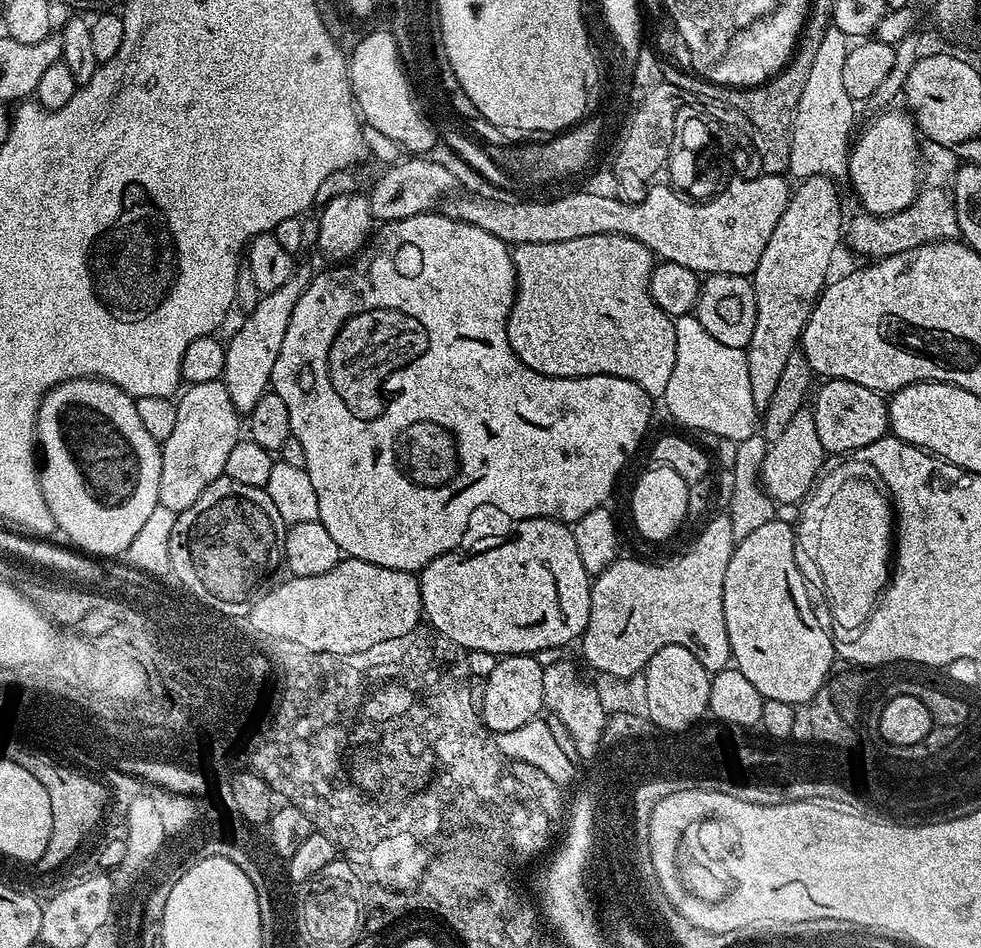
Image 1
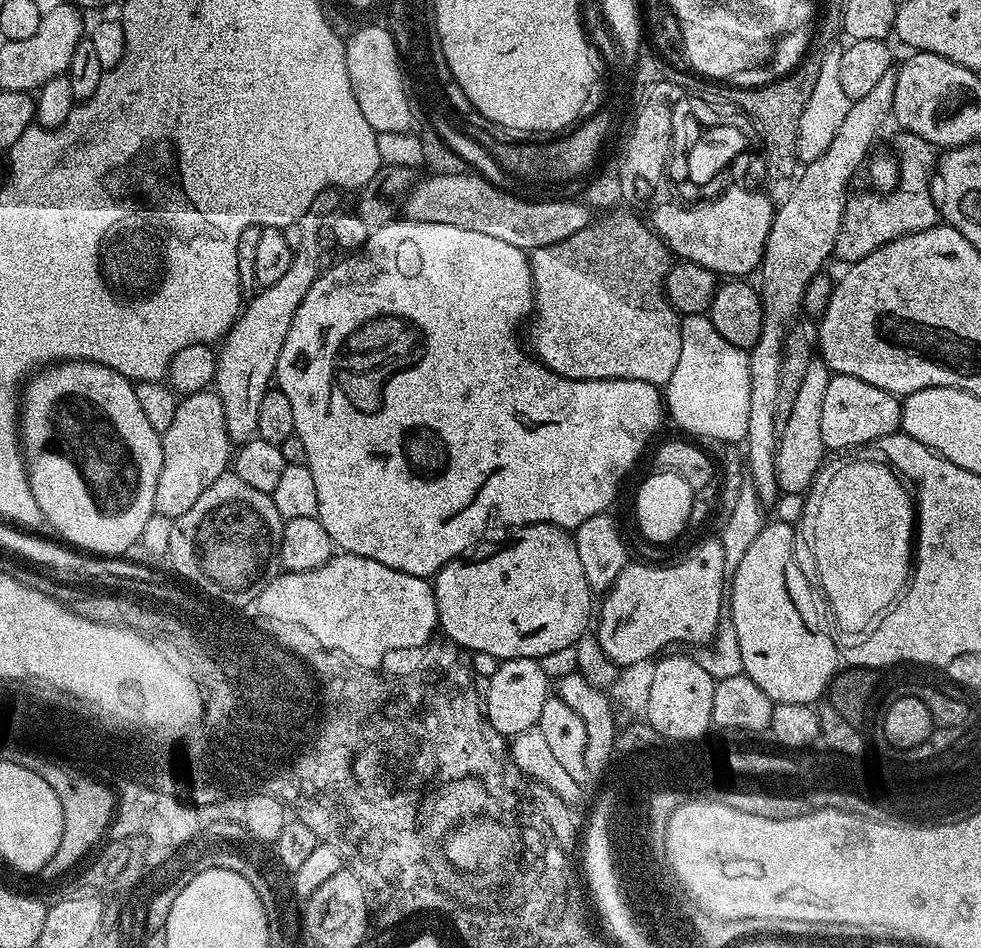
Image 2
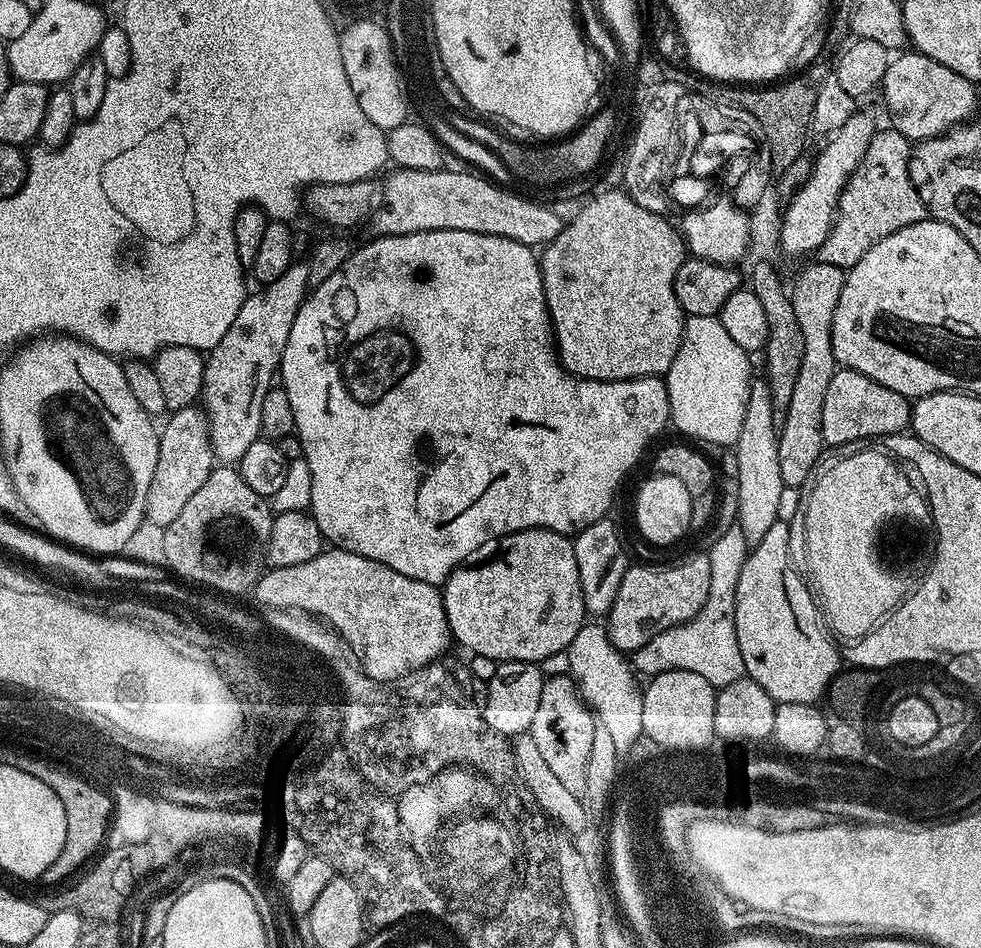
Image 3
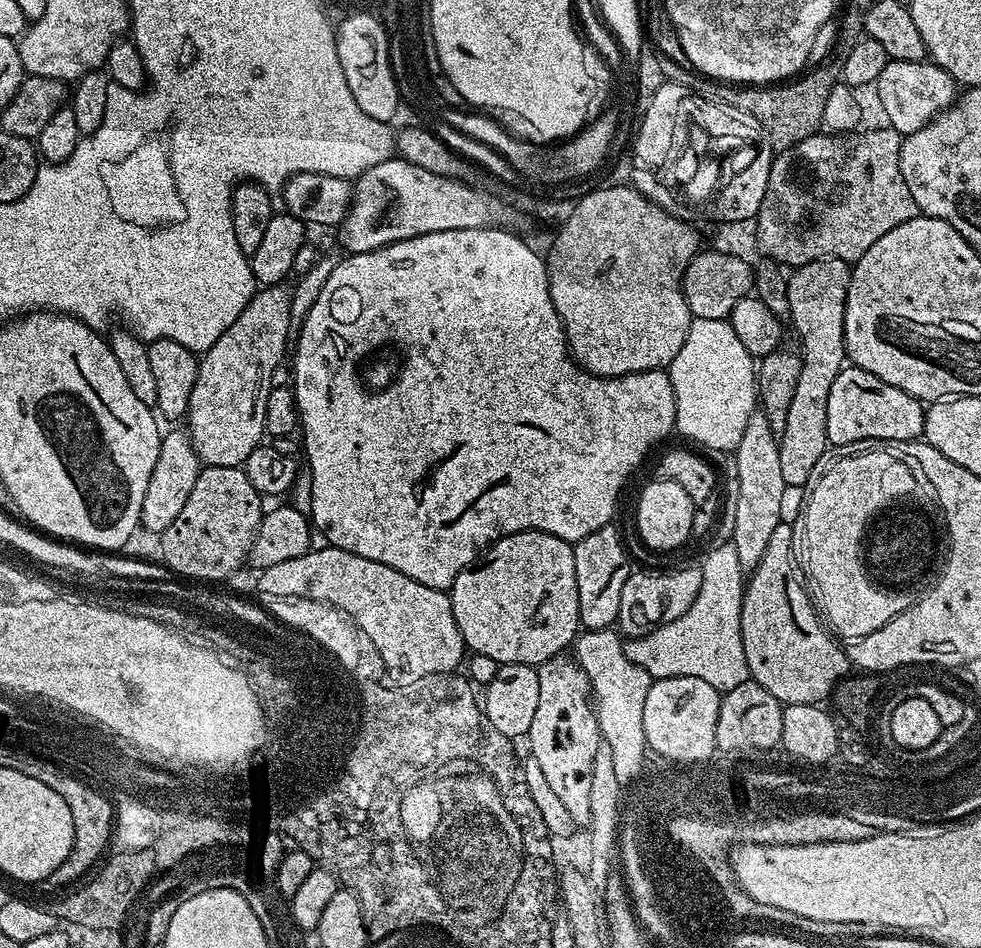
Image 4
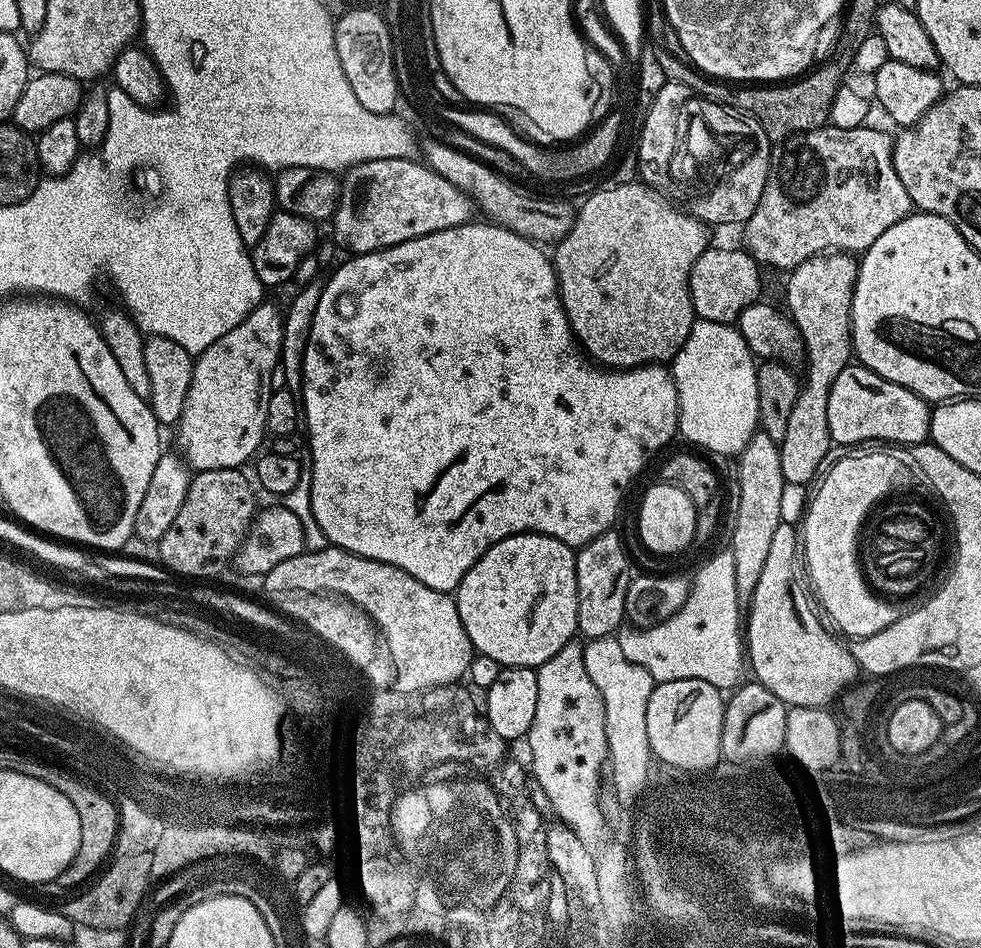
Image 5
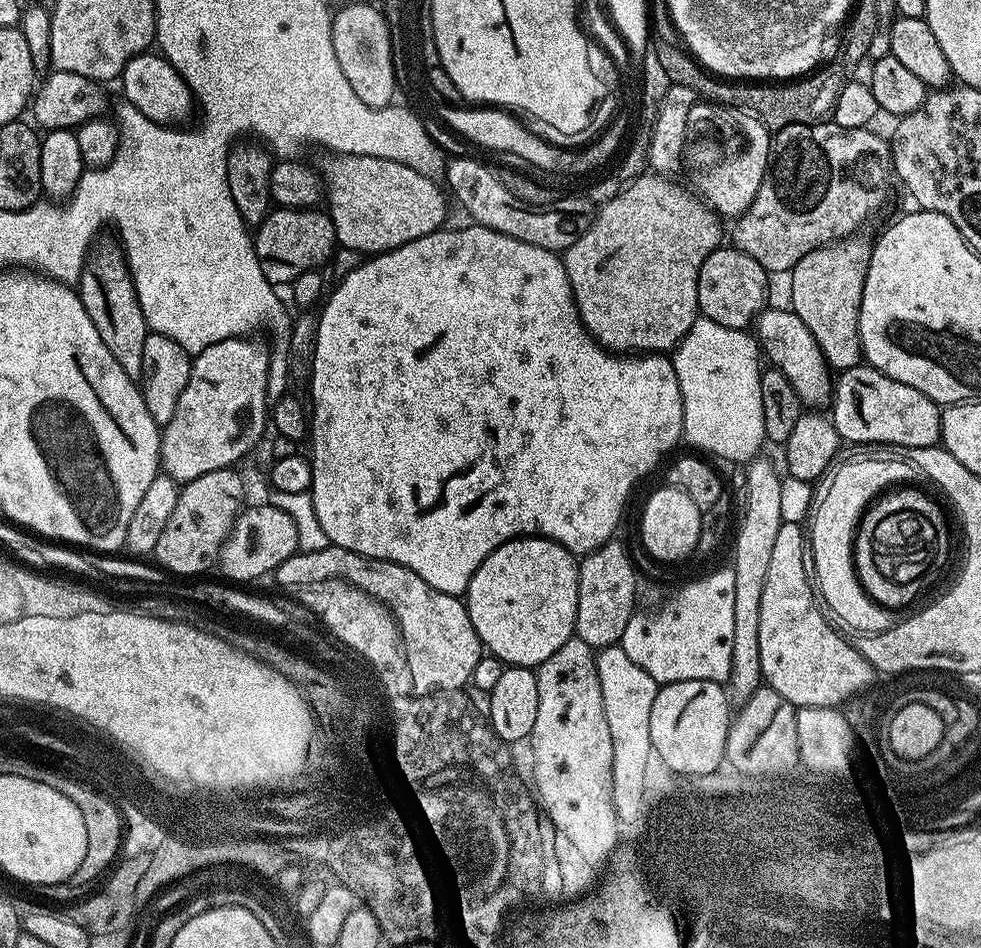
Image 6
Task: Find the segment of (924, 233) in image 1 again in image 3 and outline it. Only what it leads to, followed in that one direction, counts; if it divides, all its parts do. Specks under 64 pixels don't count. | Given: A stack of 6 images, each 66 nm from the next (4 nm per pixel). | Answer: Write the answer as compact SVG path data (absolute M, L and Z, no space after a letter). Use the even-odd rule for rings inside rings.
M885 128L885 132L884 129L877 131L862 162L852 171L852 177L840 195L838 215L826 242L822 242L818 250L821 264L833 264L835 268L845 270L853 268L870 246L894 234L894 230L902 230L902 226L910 226L926 218L924 203L910 176L913 141L906 139L897 128Z

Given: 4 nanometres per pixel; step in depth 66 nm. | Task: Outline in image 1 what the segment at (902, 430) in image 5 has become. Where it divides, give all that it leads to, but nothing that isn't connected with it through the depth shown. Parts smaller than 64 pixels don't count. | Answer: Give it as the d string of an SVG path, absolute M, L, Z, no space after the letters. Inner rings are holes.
M825 379L821 384L824 385L817 392L815 389L811 397L810 407L814 430L818 430L818 442L822 442L825 453L862 450L870 442L889 435L888 405L881 393L845 380Z

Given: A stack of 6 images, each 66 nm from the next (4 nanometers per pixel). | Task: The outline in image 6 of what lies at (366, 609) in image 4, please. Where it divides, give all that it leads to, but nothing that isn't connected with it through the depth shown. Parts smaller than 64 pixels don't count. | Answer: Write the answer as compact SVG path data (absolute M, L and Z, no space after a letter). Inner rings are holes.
M386 560L386 596L395 605L395 621L400 635L406 638L418 692L443 694L463 689L471 681L474 666L478 666L482 655L480 634L470 622L467 603L461 597L434 590L414 570L389 560Z

